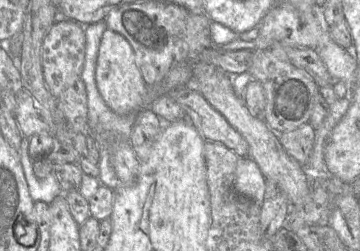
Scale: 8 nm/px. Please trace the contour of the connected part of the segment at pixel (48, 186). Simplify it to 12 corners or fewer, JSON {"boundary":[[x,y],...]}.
{"boundary":[[24,137],[20,161],[29,194],[34,202],[49,205],[61,187],[53,172],[43,179],[35,176]]}

